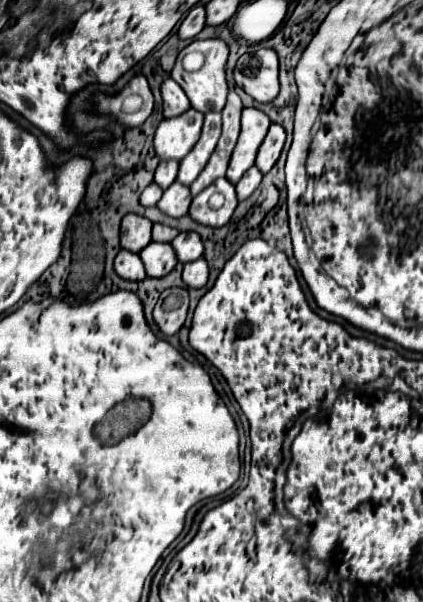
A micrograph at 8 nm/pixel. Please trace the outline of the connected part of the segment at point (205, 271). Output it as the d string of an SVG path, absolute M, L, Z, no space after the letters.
M199 258L197 262L187 262L183 268L183 282L191 288L201 288L207 284L209 278L209 266L205 258Z

